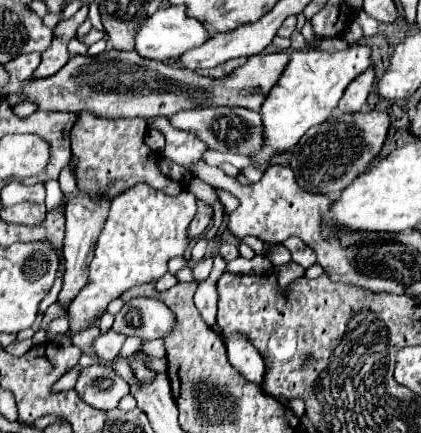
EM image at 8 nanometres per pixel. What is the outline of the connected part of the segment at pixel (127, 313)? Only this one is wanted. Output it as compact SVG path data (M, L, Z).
M133 298L115 316L113 330L143 340L163 338L173 330L175 316L167 304L153 298Z

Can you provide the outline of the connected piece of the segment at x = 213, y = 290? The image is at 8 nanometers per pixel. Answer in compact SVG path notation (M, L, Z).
M217 254L209 278L203 280L203 282L199 284L199 288L197 288L197 292L195 292L195 306L199 308L203 320L205 320L209 326L215 324L215 312L217 312L217 280L221 278L223 272L225 272L225 262L223 262L223 258Z

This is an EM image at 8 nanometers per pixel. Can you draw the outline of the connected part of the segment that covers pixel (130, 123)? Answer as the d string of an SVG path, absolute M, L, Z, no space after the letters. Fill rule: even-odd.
M81 112L81 118L71 132L73 174L77 178L77 190L107 200L113 200L117 194L137 184L147 184L171 196L183 192L183 186L177 180L171 180L161 172L159 168L161 154L153 152L145 144L145 134L147 134L145 118L105 120L89 112Z

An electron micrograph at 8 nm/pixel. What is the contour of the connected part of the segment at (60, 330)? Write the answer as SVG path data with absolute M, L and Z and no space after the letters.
M69 317L54 319L47 327L47 337L52 341L58 334L65 334L69 328Z

